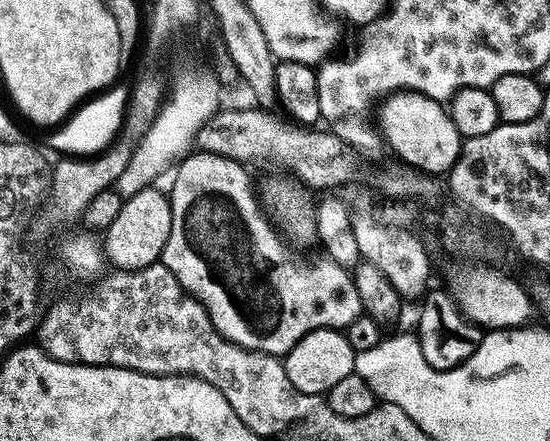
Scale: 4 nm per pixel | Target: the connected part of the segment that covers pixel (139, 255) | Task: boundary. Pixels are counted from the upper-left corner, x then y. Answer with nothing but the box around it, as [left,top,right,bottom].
[104,187,171,271]

